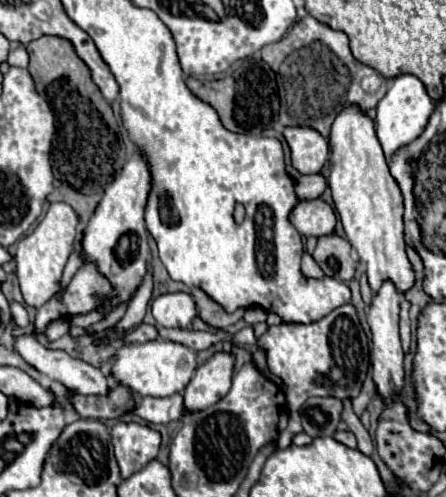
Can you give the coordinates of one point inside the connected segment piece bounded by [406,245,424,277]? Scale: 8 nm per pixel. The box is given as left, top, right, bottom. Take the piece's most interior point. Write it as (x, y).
(413, 257)

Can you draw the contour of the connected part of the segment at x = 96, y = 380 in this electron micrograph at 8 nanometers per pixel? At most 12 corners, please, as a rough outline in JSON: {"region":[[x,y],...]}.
{"region":[[15,336],[21,358],[83,396],[105,396],[109,378],[91,364]]}

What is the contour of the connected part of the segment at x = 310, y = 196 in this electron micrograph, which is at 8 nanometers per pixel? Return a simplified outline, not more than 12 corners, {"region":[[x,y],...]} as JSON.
{"region":[[321,174],[301,176],[295,184],[297,198],[315,200],[325,192]]}

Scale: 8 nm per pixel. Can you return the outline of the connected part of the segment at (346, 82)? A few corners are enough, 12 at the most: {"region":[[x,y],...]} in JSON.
{"region":[[305,16],[261,56],[283,126],[329,138],[345,102],[375,108],[387,80],[345,32]]}

